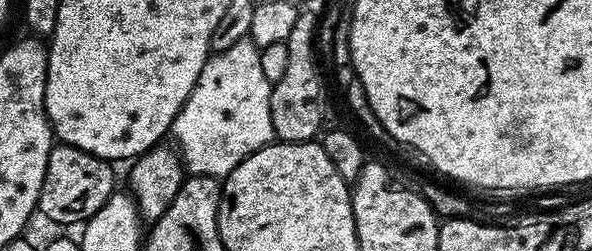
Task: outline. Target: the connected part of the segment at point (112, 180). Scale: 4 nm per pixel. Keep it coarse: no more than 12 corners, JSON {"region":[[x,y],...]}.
{"region":[[57,142],[39,214],[83,224],[117,190],[113,164]]}

